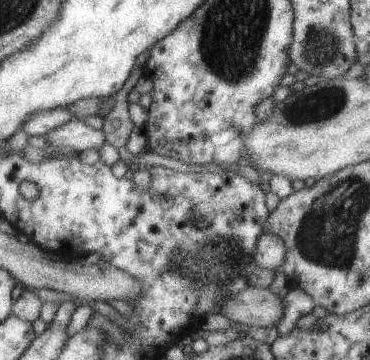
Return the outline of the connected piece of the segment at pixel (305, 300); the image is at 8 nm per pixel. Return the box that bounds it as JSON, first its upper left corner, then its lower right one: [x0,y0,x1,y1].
[275,289,314,336]

